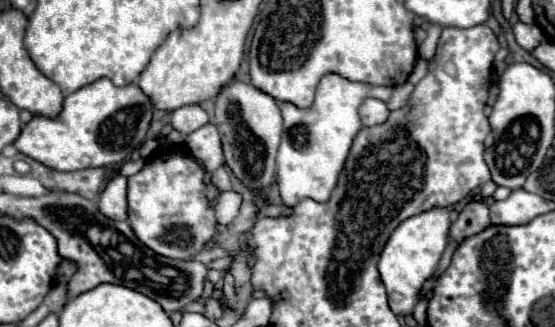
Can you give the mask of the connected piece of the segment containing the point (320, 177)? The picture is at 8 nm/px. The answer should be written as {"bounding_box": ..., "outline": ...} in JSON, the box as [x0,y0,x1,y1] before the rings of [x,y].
{"bounding_box":[278,73,392,207],"outline":[[[336,73],[322,77],[316,89],[316,99],[308,109],[298,109],[292,103],[282,103],[284,133],[278,149],[278,187],[280,197],[286,207],[294,207],[304,199],[314,199],[326,203],[336,189],[340,171],[344,169],[344,159],[352,149],[352,139],[360,131],[358,107],[366,97],[376,97],[388,101],[392,95],[390,87],[372,87],[366,83],[352,83]]]}

